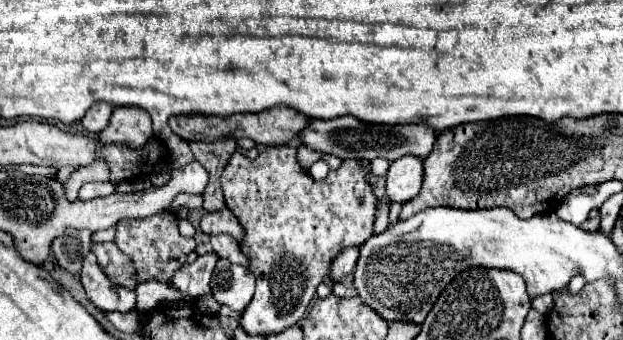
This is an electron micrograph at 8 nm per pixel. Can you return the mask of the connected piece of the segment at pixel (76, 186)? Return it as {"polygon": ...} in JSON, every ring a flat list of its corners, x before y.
{"polygon":[[97,159,97,161,93,161,91,165,79,167,79,169,75,169,75,171,71,173,69,181,63,183,65,197,67,197,69,201,75,201,79,189,81,189,85,183,105,181,109,181,109,167,107,167,107,163,103,163,103,159]]}

